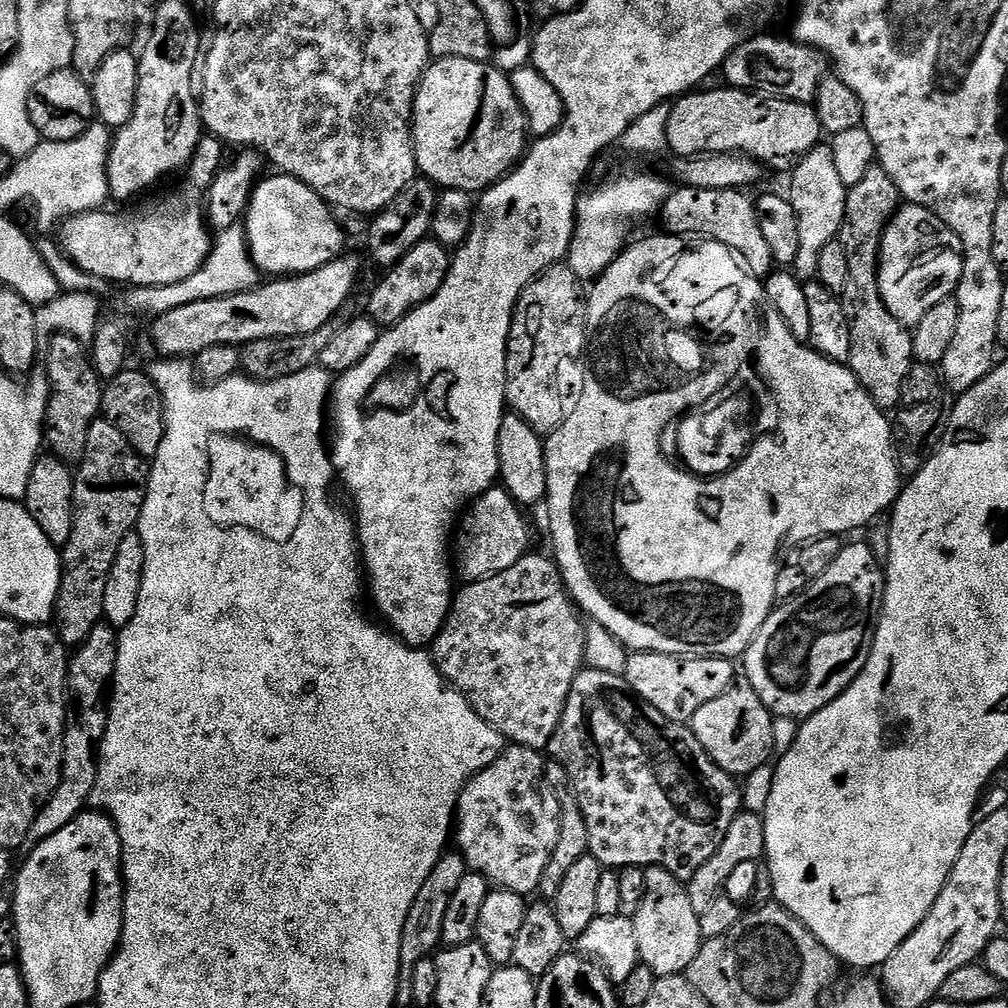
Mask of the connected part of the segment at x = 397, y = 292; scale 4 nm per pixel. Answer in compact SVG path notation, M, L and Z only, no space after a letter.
M431 238L420 240L410 250L410 254L406 254L381 275L384 277L377 282L376 289L368 296L368 319L373 320L381 330L393 328L418 306L439 294L451 268L452 256L449 249L443 248Z

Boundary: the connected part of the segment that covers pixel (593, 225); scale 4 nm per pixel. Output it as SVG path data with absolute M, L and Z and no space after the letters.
M632 172L594 189L589 196L588 193L581 195L576 202L576 232L566 257L568 267L578 274L581 282L595 282L610 265L621 259L633 235L632 227L639 220L651 221L672 195L674 188L669 184L648 172Z

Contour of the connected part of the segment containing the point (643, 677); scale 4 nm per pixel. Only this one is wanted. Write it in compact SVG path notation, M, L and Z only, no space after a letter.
M632 652L623 677L639 696L654 706L654 710L666 714L666 718L674 722L688 724L706 702L718 698L718 694L726 694L726 690L732 687L738 676L737 665L735 668L732 664L735 663L723 656L685 658L657 652Z

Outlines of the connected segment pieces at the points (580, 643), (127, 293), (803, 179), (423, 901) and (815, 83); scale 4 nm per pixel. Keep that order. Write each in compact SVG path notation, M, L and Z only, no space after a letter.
M529 554L524 556L510 570L502 570L502 574L494 574L485 580L474 580L463 585L464 589L455 593L452 609L448 612L448 621L442 626L442 630L436 635L436 640L430 646L430 655L436 662L440 673L444 675L445 681L457 688L470 702L470 706L488 723L491 728L498 730L505 741L512 744L521 744L523 748L534 748L537 750L547 749L552 740L552 735L558 730L560 719L564 713L564 707L568 701L570 690L578 675L585 667L584 651L586 650L586 627L581 613L578 611L573 599L564 587L564 577L560 574L560 568L551 555L535 556Z
M238 223L230 226L230 230L221 232L215 237L208 261L190 278L166 287L129 287L119 291L122 293L115 298L114 308L124 316L150 314L149 317L155 318L162 313L177 309L178 306L190 305L191 302L202 302L206 298L215 296L248 292L251 288L257 287L261 280L261 273L258 271L256 263L252 261L252 253L248 251L248 233L245 225Z
M828 146L814 147L805 156L799 157L790 175L792 175L790 199L798 214L799 222L798 258L794 271L798 279L808 282L816 275L818 256L822 254L823 248L840 235L849 188L842 182L842 174L838 170L831 147Z
M448 850L440 857L439 862L430 870L430 878L422 882L422 890L418 890L418 898L414 898L414 906L410 906L410 914L406 914L406 926L402 926L402 958L400 959L400 989L396 991L397 1005L412 1004L412 982L414 966L419 960L431 957L442 944L442 922L446 918L446 910L462 878L470 871L464 857L459 851Z
M757 34L729 54L722 69L722 76L728 79L725 80L727 87L755 92L757 96L773 96L776 100L812 104L820 83L829 75L828 57L795 38L783 40L780 36L768 35Z

